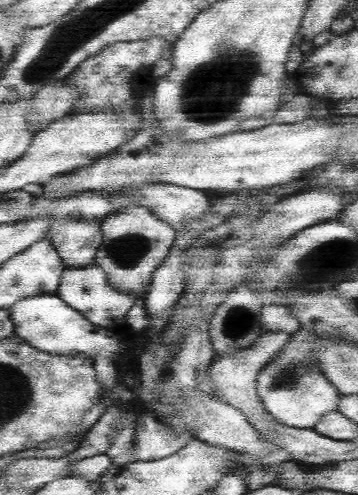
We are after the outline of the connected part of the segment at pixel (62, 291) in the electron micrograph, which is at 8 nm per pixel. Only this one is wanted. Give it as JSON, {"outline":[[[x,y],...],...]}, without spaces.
{"outline":[[[98,265],[64,271],[56,293],[64,303],[68,303],[70,309],[78,309],[78,311],[88,311],[88,307],[94,309],[92,305],[88,305],[92,303],[92,299],[98,303],[100,309],[112,309],[112,305],[108,305],[104,297],[114,299],[114,295],[116,295],[116,309],[122,309],[120,313],[130,311],[136,303],[136,297],[110,287],[106,273]]]}

